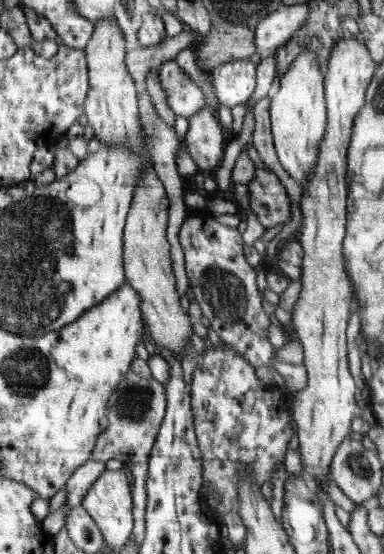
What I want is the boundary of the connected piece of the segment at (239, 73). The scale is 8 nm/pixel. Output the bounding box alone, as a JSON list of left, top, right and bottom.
[209,59,257,108]

